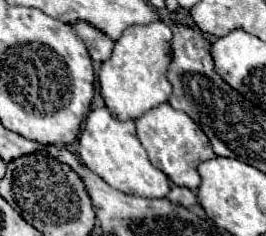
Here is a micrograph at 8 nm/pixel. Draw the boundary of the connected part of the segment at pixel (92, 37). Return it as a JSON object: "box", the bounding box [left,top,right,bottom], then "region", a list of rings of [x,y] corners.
{"box":[76,23,114,63],"region":[[[76,23],[76,33],[80,35],[80,39],[84,41],[90,57],[98,63],[106,61],[112,53],[114,41],[108,39],[106,35],[100,35],[100,31],[96,31],[96,27],[88,27],[88,23]]]}

